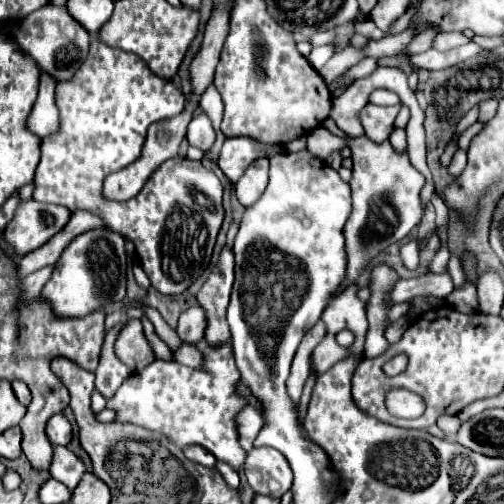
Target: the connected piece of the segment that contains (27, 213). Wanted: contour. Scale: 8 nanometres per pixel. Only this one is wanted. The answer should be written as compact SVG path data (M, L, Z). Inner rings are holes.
M23 201L19 203L13 221L3 231L3 241L15 249L15 261L45 245L55 233L69 223L71 211L63 205Z

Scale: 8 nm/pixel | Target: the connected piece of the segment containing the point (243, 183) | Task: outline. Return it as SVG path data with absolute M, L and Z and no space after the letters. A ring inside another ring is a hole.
M261 157L253 161L243 173L243 177L235 183L235 195L241 201L241 205L245 207L253 205L263 195L267 179L269 179L269 159Z

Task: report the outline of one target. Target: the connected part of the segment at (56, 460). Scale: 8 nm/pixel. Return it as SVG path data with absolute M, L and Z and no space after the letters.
M55 445L49 473L51 473L53 479L61 481L61 483L67 485L69 489L75 489L77 483L81 481L83 473L85 473L85 465L83 465L81 459L79 459L75 453L71 453L67 447Z

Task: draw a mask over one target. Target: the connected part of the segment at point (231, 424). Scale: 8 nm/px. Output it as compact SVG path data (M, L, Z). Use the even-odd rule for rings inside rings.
M205 339L195 345L203 353L203 365L199 369L185 367L175 361L163 361L155 359L151 365L147 365L141 373L129 375L123 385L117 389L117 393L107 399L107 409L115 411L115 419L119 423L131 423L139 425L157 433L163 433L169 437L179 449L185 449L189 445L199 445L205 447L209 453L213 453L219 461L229 463L237 473L243 471L247 451L239 443L239 425L237 425L237 415L249 405L249 401L239 395L239 371L235 369L233 361L233 349L231 343L219 343L219 345L209 345Z

